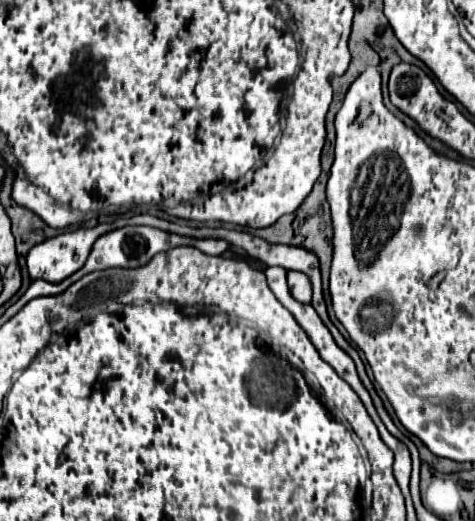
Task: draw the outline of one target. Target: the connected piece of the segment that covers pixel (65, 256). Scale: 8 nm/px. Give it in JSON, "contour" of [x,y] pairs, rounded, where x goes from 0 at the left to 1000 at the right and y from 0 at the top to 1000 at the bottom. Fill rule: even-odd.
{"contour":[[[217,428],[217,432],[204,432],[204,436],[196,436],[196,440],[162,440],[162,443],[128,447],[128,451],[120,451],[120,455],[112,455],[112,459],[99,459],[95,466],[82,466],[82,470],[69,474],[69,478],[61,482],[61,489],[57,489],[57,516],[61,516],[65,536],[95,536],[95,539],[107,539],[107,543],[133,539],[137,532],[145,532],[149,524],[166,520],[166,516],[179,509],[179,501],[183,501],[183,493],[187,493],[187,486],[192,486],[196,466],[200,466],[213,451],[229,447],[229,443],[242,440],[242,436],[246,436],[242,428],[238,428],[238,432]]]}

